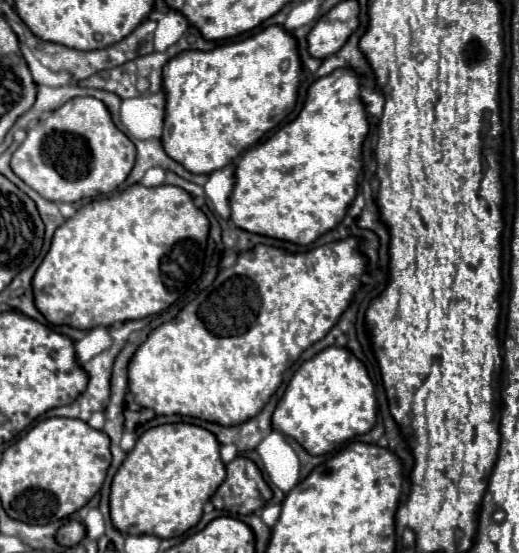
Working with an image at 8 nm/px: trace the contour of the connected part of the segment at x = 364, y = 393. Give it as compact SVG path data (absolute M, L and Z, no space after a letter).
M327 347L305 361L291 377L273 411L273 429L293 437L311 455L325 455L375 425L375 387L367 369L347 349Z

